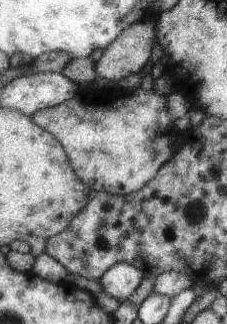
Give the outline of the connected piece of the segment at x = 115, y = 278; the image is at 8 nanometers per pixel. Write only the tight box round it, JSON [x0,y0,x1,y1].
[98,262,145,302]

